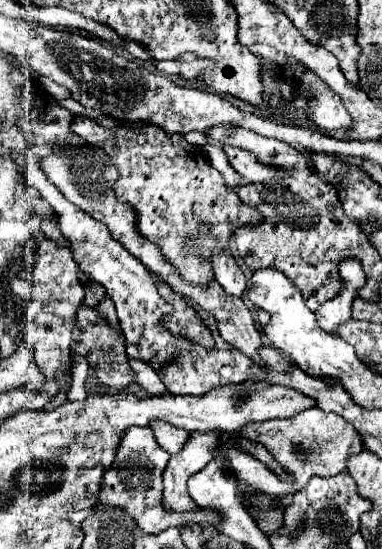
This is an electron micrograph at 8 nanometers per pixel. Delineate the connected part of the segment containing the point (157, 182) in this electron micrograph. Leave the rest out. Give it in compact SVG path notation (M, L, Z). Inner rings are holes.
M75 116L70 125L70 130L76 133L81 140L95 144L103 148L111 158L113 164L119 170L119 180L113 186L117 200L127 202L137 210L137 230L153 240L165 254L165 258L181 272L181 276L189 282L209 282L213 280L213 270L211 270L211 254L213 250L221 248L221 240L229 238L233 230L239 226L245 226L247 222L263 222L261 212L249 210L241 200L237 200L235 190L229 190L227 184L223 182L223 177L219 171L212 168L205 158L195 158L195 146L187 144L181 134L169 134L163 128L151 124L143 128L141 132L133 132L131 128L115 128L107 130L99 126L95 120L89 117ZM119 136L129 138L129 142L117 142Z

